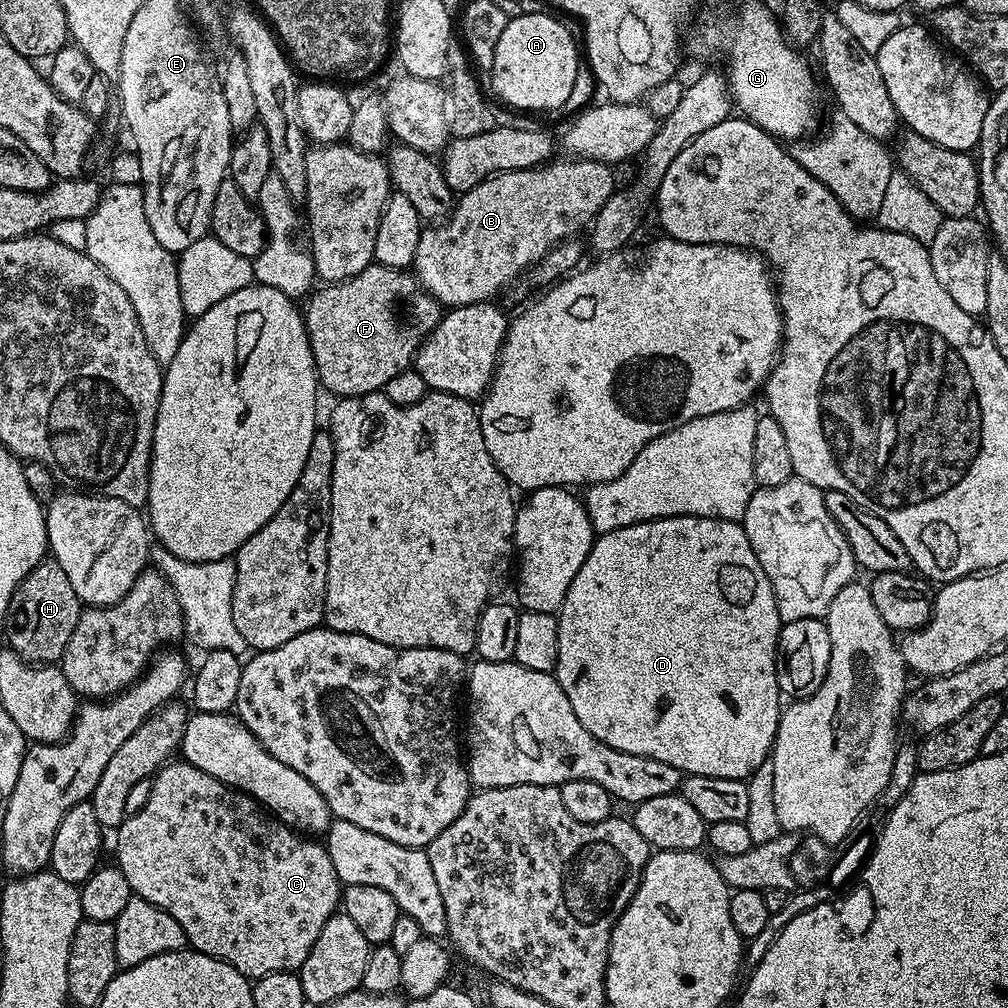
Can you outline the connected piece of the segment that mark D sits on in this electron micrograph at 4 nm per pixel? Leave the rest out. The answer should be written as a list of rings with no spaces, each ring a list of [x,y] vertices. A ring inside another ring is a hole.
[[[667,516],[661,520],[647,520],[613,532],[601,532],[593,539],[590,554],[586,562],[582,562],[582,570],[574,574],[574,582],[570,582],[570,590],[566,590],[566,598],[558,613],[558,662],[554,675],[556,681],[562,686],[562,690],[566,690],[566,698],[570,698],[570,706],[574,706],[574,714],[578,714],[578,722],[582,722],[582,726],[586,726],[586,730],[590,730],[590,734],[594,734],[598,742],[606,742],[606,746],[614,750],[622,750],[626,754],[642,754],[646,758],[658,758],[658,762],[670,762],[670,766],[674,766],[682,774],[747,781],[748,777],[756,773],[758,766],[762,766],[769,759],[772,743],[776,740],[780,725],[782,693],[778,686],[778,674],[776,673],[776,648],[780,644],[781,627],[780,611],[776,605],[776,595],[770,586],[770,578],[766,570],[762,570],[762,562],[758,562],[754,554],[754,546],[750,546],[750,538],[746,534],[743,523],[698,516]]]

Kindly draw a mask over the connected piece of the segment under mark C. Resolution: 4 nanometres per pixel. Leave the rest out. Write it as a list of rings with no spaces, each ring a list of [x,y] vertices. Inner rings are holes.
[[[169,762],[156,773],[151,781],[152,789],[150,798],[146,798],[146,806],[142,806],[140,812],[125,815],[119,828],[115,829],[116,836],[116,860],[115,867],[126,874],[126,882],[130,882],[133,893],[141,896],[146,902],[166,910],[178,926],[186,934],[188,944],[195,951],[213,956],[219,960],[224,960],[234,970],[249,978],[259,978],[271,972],[296,972],[306,962],[306,954],[318,942],[318,934],[322,934],[322,926],[332,916],[337,915],[342,904],[342,885],[338,874],[334,870],[334,862],[330,862],[330,854],[323,843],[315,844],[315,839],[305,838],[297,834],[286,824],[281,824],[279,820],[273,818],[260,803],[245,792],[228,787],[218,778],[198,770],[194,765],[187,762]]]

